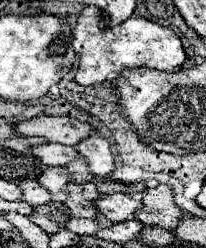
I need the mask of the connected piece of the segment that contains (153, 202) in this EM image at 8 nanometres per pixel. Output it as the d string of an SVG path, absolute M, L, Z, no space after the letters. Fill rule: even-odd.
M155 186L137 194L141 200L141 208L135 210L135 218L145 226L159 226L165 230L175 228L175 220L183 216L173 202L173 188L171 186Z

